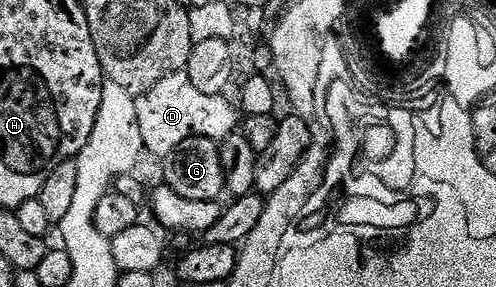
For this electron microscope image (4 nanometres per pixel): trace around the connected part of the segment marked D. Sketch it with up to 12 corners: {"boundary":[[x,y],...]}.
{"boundary":[[187,70],[135,98],[146,151],[164,158],[189,137],[225,140],[241,122],[223,94]]}

